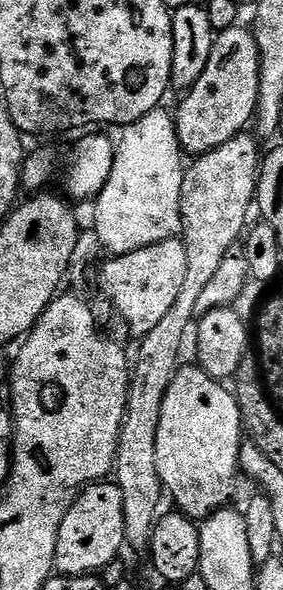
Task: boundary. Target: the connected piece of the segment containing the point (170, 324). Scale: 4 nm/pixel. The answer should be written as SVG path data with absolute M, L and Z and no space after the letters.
M247 131L239 133L229 139L229 143L221 143L221 147L196 156L192 160L195 162L192 165L190 162L183 174L179 214L183 220L181 240L189 271L185 271L185 283L181 287L181 295L177 295L177 303L173 303L161 323L157 323L157 327L153 327L153 331L146 333L138 342L139 354L133 357L127 413L123 417L115 456L113 481L119 486L121 499L125 503L123 540L128 550L136 549L143 554L150 550L155 523L161 516L159 504L163 497L165 501L165 490L157 475L157 423L161 419L165 391L169 391L169 383L181 368L179 348L187 337L187 328L190 325L192 328L196 320L197 299L204 287L213 280L217 266L221 264L221 259L225 259L225 251L240 243L249 225L247 212L253 209L257 201L261 168L260 142L249 134Z

